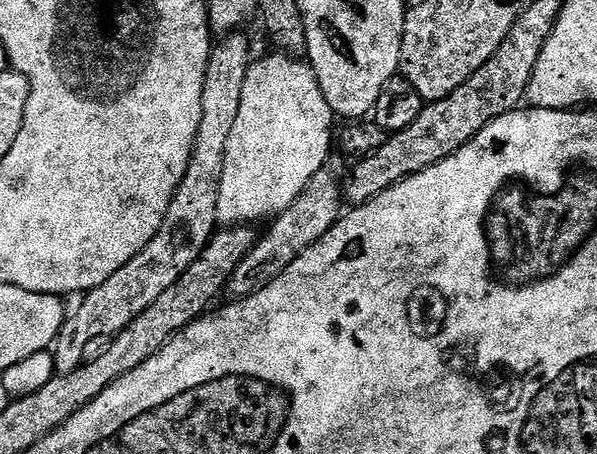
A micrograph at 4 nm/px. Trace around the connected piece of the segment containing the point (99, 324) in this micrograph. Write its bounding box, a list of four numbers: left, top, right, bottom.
[51,32,251,374]

